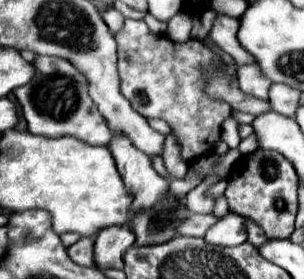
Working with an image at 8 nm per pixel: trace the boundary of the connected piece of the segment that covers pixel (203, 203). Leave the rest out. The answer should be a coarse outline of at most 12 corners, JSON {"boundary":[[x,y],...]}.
{"boundary":[[213,178],[187,194],[187,210],[211,214],[215,202],[207,196]]}

